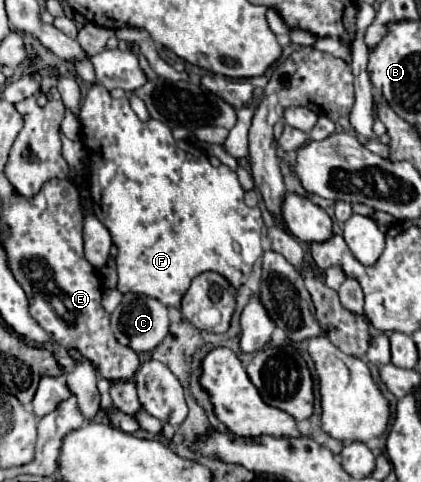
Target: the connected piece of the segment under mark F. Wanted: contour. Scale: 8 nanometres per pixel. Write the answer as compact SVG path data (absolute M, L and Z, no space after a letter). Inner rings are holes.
M93 85L81 105L81 129L83 129L83 145L87 149L87 159L85 159L85 173L83 173L83 185L85 189L91 193L91 207L93 207L93 213L95 217L107 227L107 231L111 233L111 241L113 245L119 249L119 255L117 255L117 271L119 271L119 285L117 289L121 293L137 293L137 295L147 295L147 297L155 297L157 301L161 301L163 305L167 307L175 307L179 309L181 307L181 299L183 299L183 293L189 289L189 283L193 281L195 275L203 273L203 271L215 271L215 273L221 273L233 287L241 287L253 267L253 263L263 255L263 247L261 247L261 231L263 231L263 217L261 217L261 209L259 207L247 207L245 201L243 201L243 187L237 179L237 175L225 167L225 165L219 165L219 167L213 167L207 159L207 155L195 147L195 145L189 145L189 143L183 143L179 147L179 143L173 139L171 135L171 129L167 123L159 121L159 119L147 119L147 121L141 121L135 111L131 109L129 105L129 99L127 97L121 97L121 99L115 99L111 97L111 93L103 87L103 85Z

